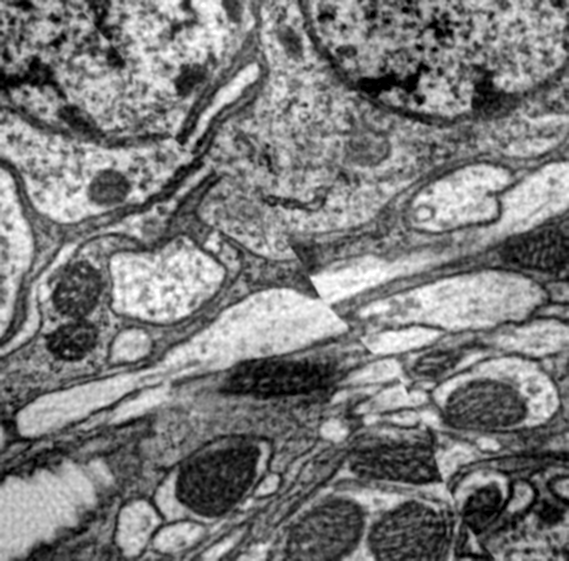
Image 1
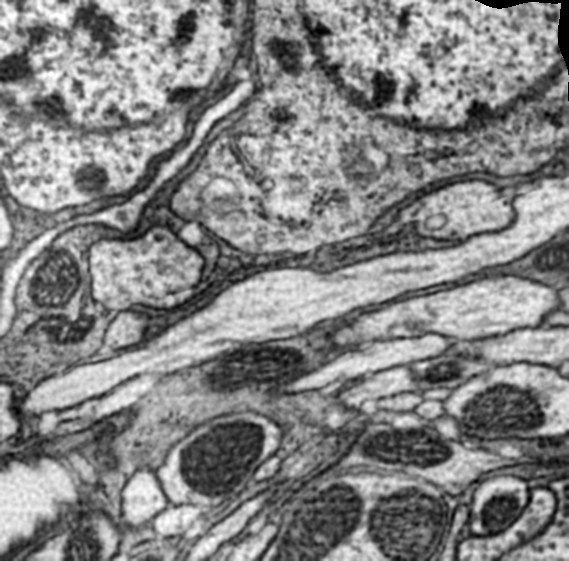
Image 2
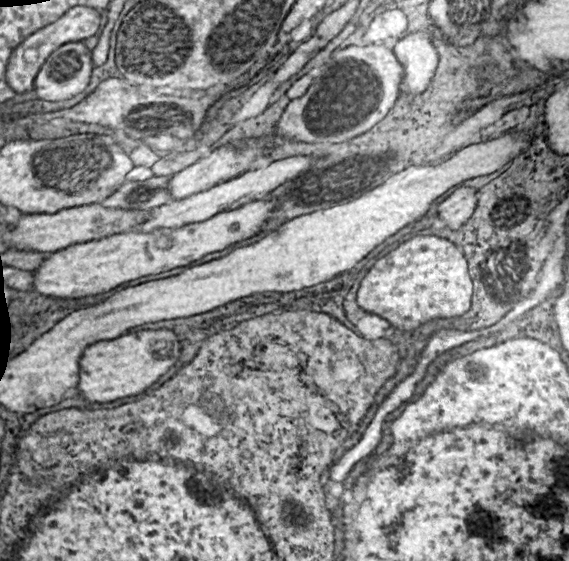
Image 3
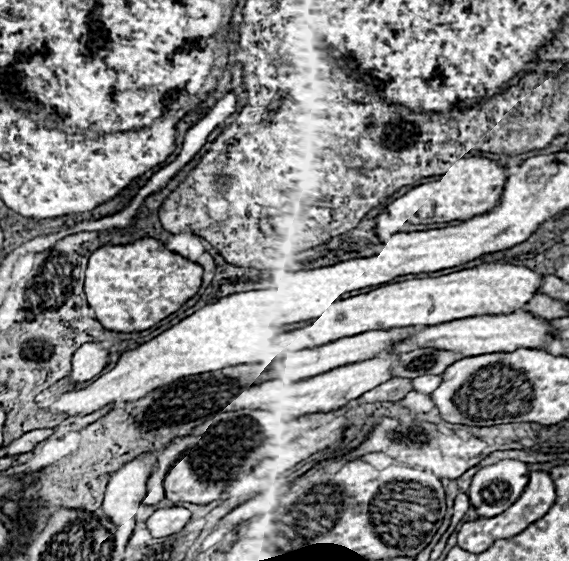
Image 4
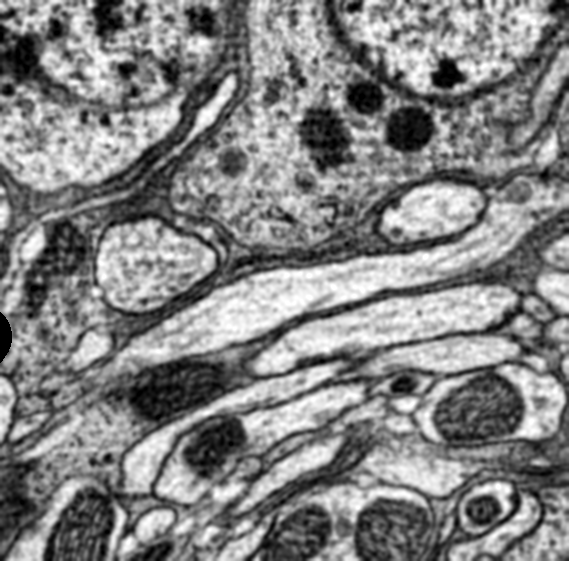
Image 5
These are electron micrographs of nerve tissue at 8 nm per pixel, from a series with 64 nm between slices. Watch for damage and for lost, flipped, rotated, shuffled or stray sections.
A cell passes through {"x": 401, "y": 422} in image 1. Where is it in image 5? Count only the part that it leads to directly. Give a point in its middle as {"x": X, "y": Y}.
{"x": 375, "y": 409}

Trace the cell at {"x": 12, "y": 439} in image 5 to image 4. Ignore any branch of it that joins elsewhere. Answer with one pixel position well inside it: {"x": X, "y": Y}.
{"x": 25, "y": 444}

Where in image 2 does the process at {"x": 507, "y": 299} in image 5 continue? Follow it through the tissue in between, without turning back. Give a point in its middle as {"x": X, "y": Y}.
{"x": 484, "y": 309}

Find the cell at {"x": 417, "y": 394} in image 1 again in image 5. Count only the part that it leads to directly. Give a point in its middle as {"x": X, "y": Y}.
{"x": 402, "y": 425}

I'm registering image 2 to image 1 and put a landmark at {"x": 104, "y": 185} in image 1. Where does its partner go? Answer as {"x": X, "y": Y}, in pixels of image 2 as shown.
{"x": 85, "y": 177}

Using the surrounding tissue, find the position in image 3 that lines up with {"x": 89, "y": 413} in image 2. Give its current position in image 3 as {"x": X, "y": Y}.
{"x": 478, "y": 126}

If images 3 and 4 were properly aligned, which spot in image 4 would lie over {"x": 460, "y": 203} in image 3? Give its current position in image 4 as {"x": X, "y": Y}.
{"x": 91, "y": 361}

